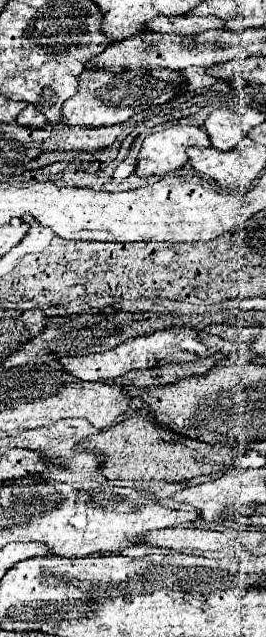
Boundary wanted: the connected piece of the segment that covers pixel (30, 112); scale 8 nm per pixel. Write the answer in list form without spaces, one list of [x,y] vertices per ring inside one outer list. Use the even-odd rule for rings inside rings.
[[[27,105],[27,107],[19,113],[17,123],[23,125],[23,127],[33,127],[33,129],[37,129],[37,127],[45,127],[45,125],[47,125],[47,117],[45,117],[43,113],[39,113],[39,109],[37,109],[35,105]]]

